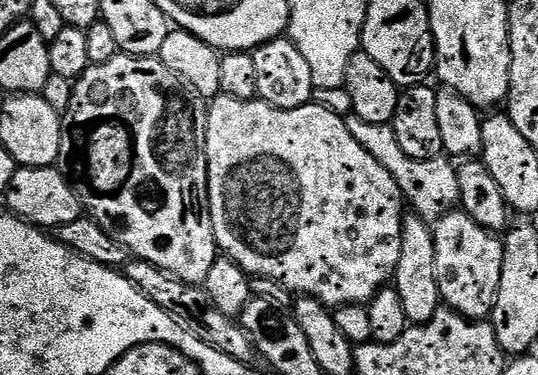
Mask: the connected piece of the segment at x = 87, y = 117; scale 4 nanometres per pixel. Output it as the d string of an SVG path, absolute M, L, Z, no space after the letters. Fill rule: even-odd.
M119 52L114 59L106 63L91 64L88 70L77 77L72 87L72 98L70 107L60 122L62 127L62 143L60 144L59 168L65 177L72 182L76 194L80 197L83 212L96 221L102 231L110 239L114 239L135 260L145 261L162 271L169 273L187 285L203 286L206 275L210 275L210 267L214 267L218 250L214 239L214 227L212 216L208 206L208 152L206 151L206 127L208 126L208 105L205 98L198 96L190 86L174 71L166 67L166 63L160 61L159 56L135 57L129 53Z

